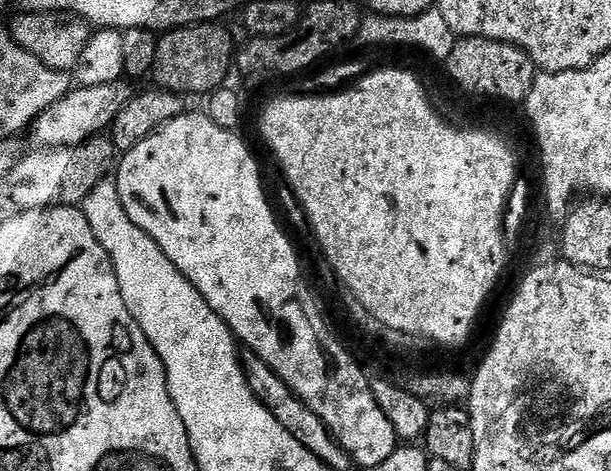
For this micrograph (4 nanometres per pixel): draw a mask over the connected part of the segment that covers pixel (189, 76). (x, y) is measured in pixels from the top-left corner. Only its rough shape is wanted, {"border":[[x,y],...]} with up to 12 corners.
{"border":[[217,22],[165,32],[153,78],[208,94],[227,81],[234,39]]}

